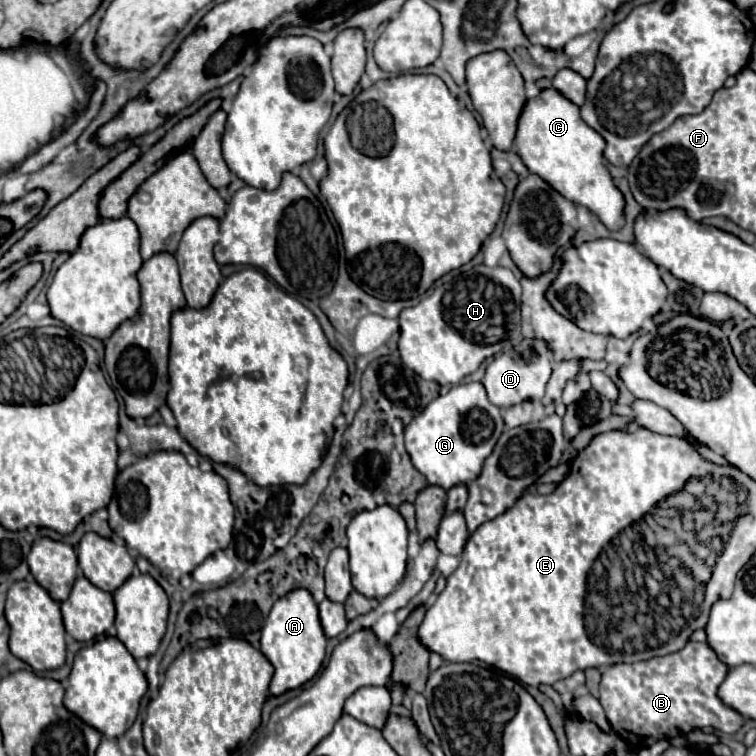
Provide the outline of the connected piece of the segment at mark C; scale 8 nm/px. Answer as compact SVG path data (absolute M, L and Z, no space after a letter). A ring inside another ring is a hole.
M554 87L542 89L536 97L526 99L518 117L514 149L530 173L548 181L566 199L588 207L608 229L620 229L624 225L624 201L604 165L602 137L582 121L580 107L562 97Z

